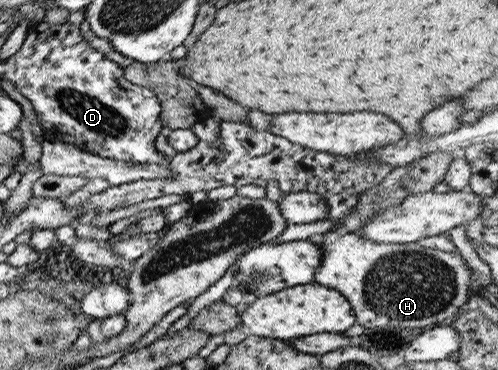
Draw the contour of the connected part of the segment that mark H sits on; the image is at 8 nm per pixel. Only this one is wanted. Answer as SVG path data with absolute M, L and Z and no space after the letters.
M341 230L328 231L312 239L322 248L322 265L316 271L314 282L336 289L344 295L355 313L356 322L362 327L416 329L445 324L455 319L458 309L464 307L466 301L476 294L472 292L472 285L479 276L472 271L459 251L447 252L421 246L419 243L374 243L360 237L358 232Z

